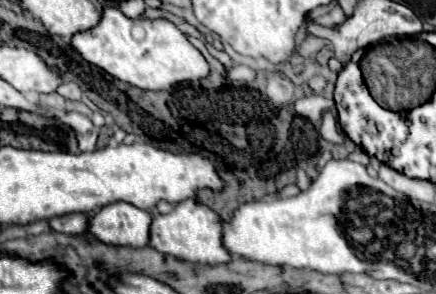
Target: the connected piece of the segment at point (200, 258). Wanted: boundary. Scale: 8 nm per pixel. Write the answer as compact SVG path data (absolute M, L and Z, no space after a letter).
M187 199L185 203L177 203L171 213L153 215L153 223L149 229L149 247L165 253L177 255L177 259L185 259L185 263L229 263L231 255L227 255L221 245L221 219L215 211L199 203L197 199Z

